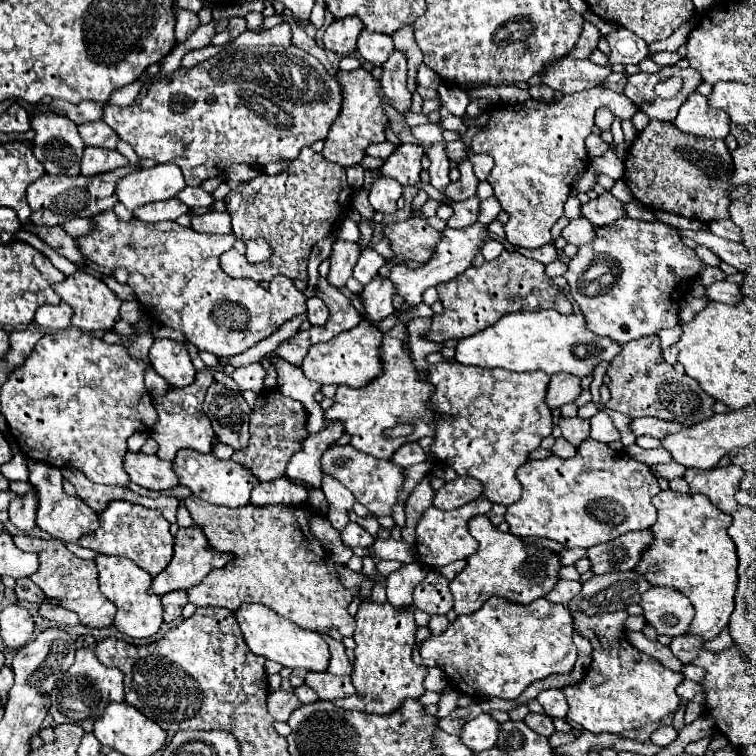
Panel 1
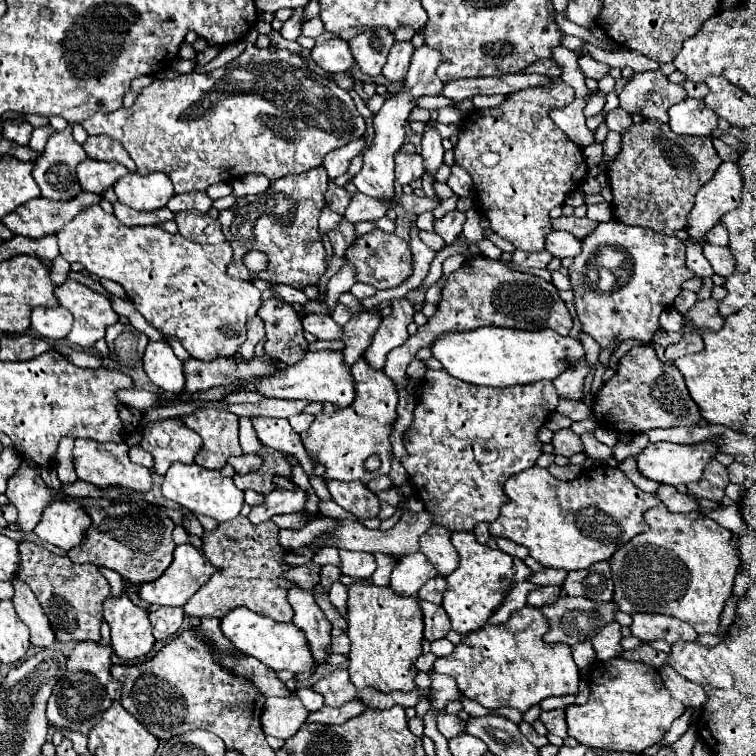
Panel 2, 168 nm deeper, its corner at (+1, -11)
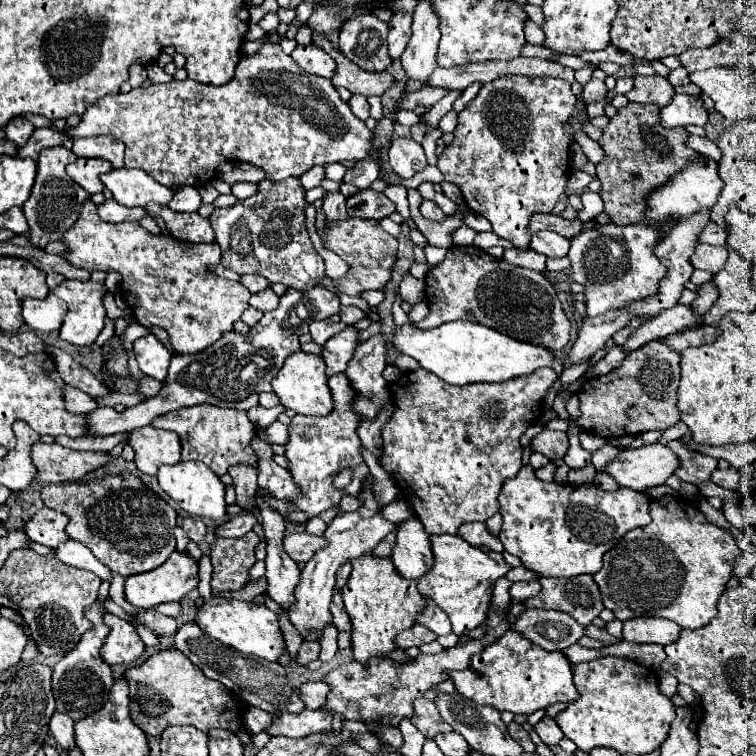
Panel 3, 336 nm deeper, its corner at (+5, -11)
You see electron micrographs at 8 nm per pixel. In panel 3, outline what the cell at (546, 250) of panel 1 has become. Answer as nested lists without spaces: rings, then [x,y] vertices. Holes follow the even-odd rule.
[[[508,249],[508,251],[504,251],[502,259],[512,263],[512,265],[534,269],[534,271],[544,271],[546,269],[546,257],[532,251],[532,249]]]

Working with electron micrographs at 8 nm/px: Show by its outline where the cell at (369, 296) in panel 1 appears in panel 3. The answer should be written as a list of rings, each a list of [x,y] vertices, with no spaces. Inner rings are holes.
[[[346,327],[342,333],[334,335],[332,339],[328,339],[322,347],[322,359],[326,363],[326,375],[336,375],[336,373],[344,373],[348,367],[348,361],[354,355],[356,349],[356,337],[358,331],[354,327]]]

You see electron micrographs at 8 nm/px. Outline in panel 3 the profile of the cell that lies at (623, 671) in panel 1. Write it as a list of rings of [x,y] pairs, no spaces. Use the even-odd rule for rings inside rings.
[[[608,655],[586,663],[574,663],[572,673],[580,699],[560,711],[554,721],[580,751],[590,753],[596,747],[610,747],[620,755],[648,755],[666,741],[676,713],[672,701],[660,693],[658,677],[652,669],[630,659]]]

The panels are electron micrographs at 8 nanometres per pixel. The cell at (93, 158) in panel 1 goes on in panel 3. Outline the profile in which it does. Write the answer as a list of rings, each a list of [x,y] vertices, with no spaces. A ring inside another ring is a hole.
[[[76,159],[66,167],[66,173],[72,177],[74,183],[78,183],[82,189],[92,193],[102,193],[104,183],[100,183],[100,175],[108,173],[112,165],[106,159]]]

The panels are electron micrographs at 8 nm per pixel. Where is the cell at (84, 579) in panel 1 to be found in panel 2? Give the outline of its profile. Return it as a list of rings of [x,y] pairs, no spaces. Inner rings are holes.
[[[22,541],[20,543],[20,579],[34,591],[42,609],[46,611],[56,639],[68,641],[100,641],[100,627],[104,623],[102,603],[110,595],[108,581],[98,573],[92,563],[76,565],[64,553],[52,553],[50,549]]]

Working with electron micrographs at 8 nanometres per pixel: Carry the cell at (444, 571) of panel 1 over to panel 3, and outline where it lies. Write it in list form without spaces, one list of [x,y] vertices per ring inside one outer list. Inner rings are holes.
[[[427,599],[425,609],[416,617],[416,623],[428,627],[436,635],[452,633],[448,617],[444,615],[444,611],[431,599]]]

